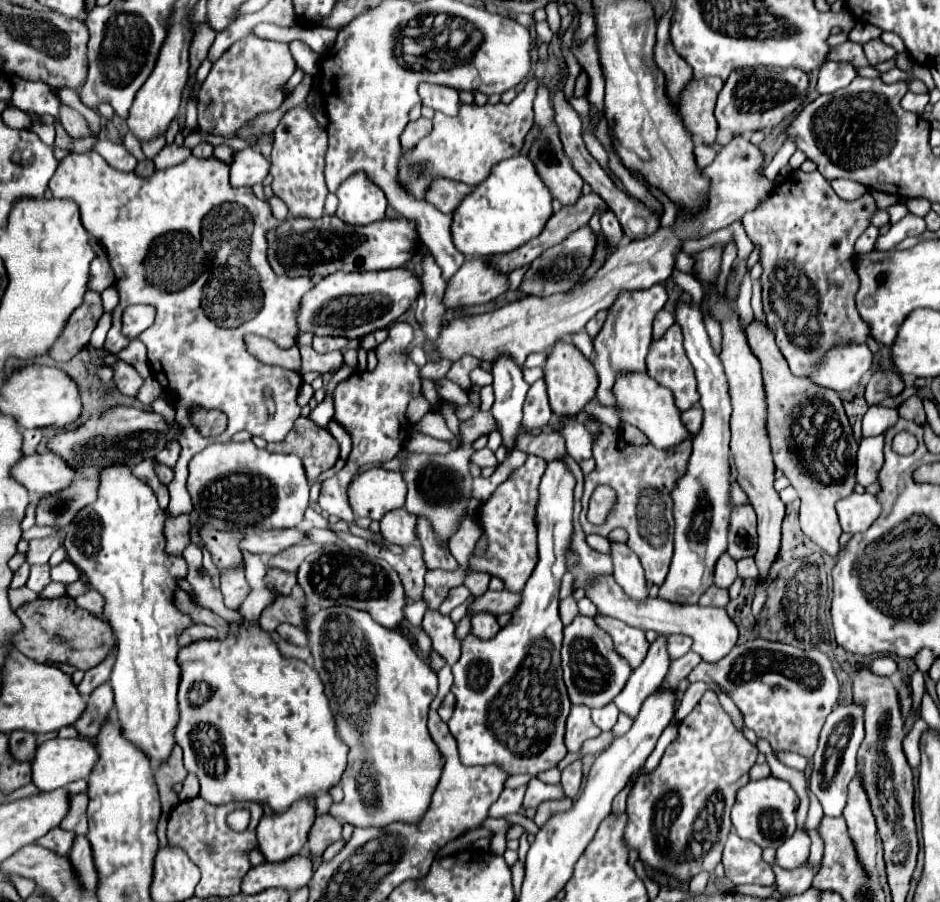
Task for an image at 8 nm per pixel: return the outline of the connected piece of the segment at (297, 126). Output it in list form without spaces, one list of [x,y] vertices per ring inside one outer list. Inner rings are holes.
[[[294,107],[290,109],[280,125],[274,129],[274,149],[272,149],[272,169],[270,175],[274,177],[272,181],[272,191],[288,205],[290,215],[292,217],[310,217],[310,219],[318,219],[320,213],[324,213],[324,201],[328,195],[326,183],[324,183],[324,155],[326,155],[326,145],[328,145],[328,137],[326,131],[318,127],[312,111],[308,107]]]

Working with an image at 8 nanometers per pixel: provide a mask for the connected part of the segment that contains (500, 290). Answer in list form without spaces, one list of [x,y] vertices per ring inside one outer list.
[[[468,257],[464,265],[446,283],[444,307],[464,307],[494,301],[504,295],[508,287],[508,275],[494,271],[486,257]]]

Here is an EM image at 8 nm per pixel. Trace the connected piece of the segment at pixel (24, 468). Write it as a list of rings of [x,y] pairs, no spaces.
[[[50,451],[24,455],[10,469],[10,475],[36,495],[58,493],[74,481],[74,471],[68,469],[68,465]]]

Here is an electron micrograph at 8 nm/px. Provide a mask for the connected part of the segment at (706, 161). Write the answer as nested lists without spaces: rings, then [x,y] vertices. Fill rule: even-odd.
[[[700,144],[695,146],[694,154],[698,167],[703,169],[712,163],[717,155],[717,151],[713,146]]]

